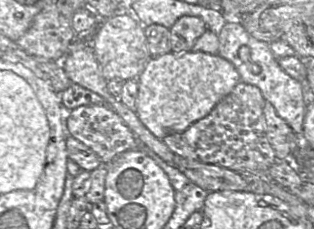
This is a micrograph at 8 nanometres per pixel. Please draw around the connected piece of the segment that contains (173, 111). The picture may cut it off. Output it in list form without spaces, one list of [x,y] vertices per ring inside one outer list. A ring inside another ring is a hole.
[[[192,50],[150,57],[138,76],[136,114],[156,138],[163,140],[171,133],[187,130],[191,125],[207,116],[224,97],[231,93],[240,81],[240,75],[235,67],[218,54],[211,55]]]

